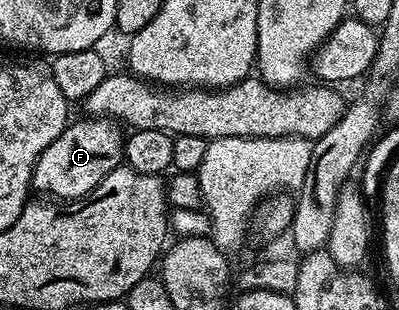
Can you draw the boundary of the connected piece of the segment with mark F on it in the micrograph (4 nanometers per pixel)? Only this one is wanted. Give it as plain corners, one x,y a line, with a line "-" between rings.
112,117
86,118
74,118
43,150
33,170
32,186
36,190
38,187
41,191
50,191
61,199
85,197
96,192
101,180
112,170
122,166
127,138
126,132
121,132
122,124

